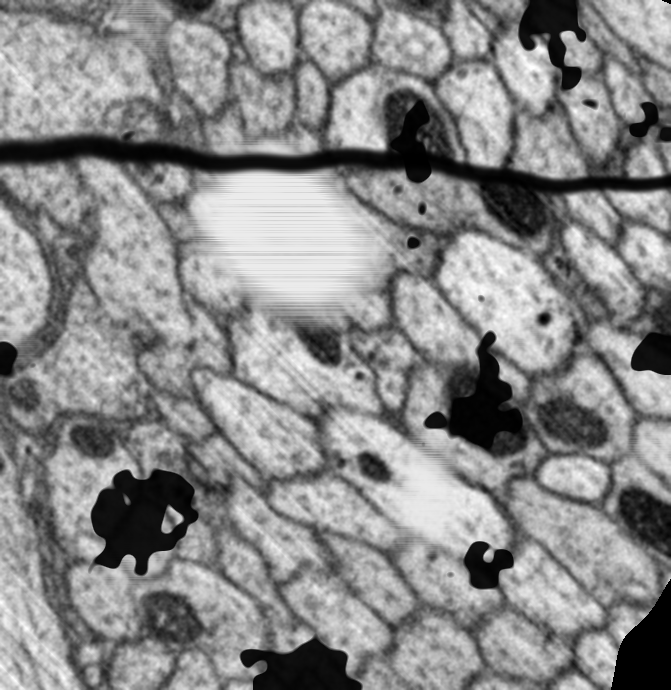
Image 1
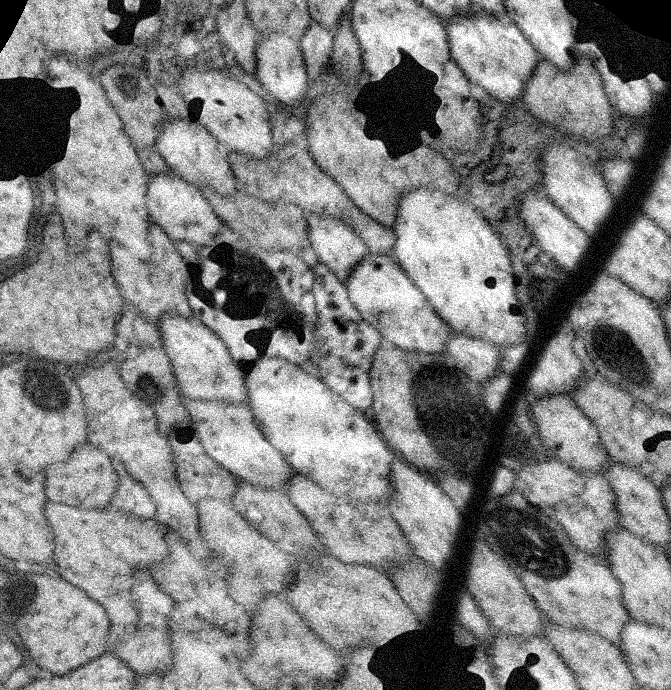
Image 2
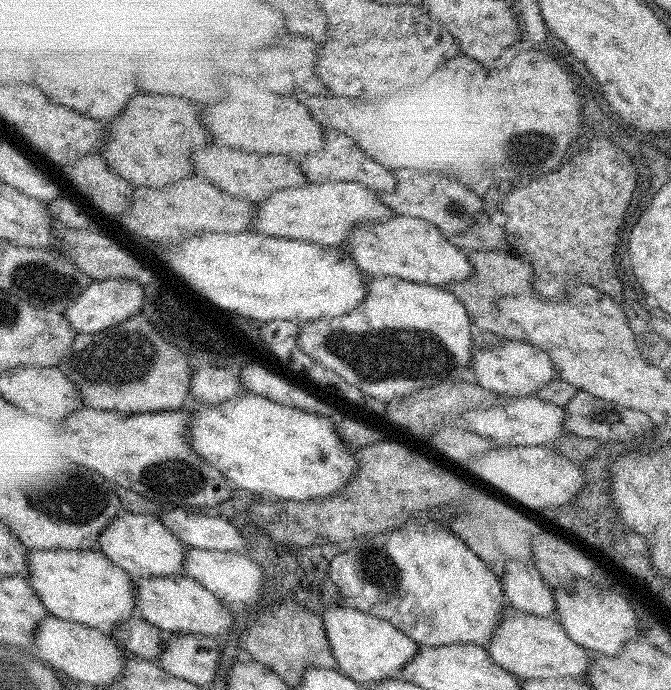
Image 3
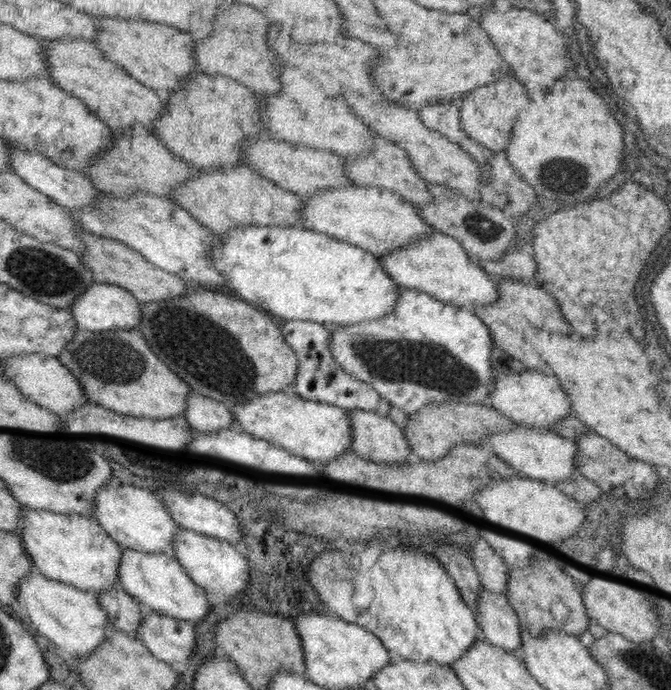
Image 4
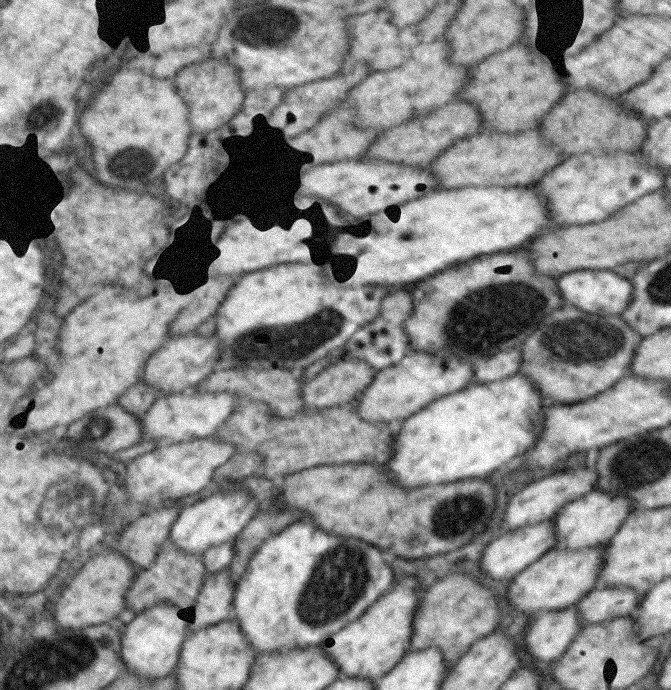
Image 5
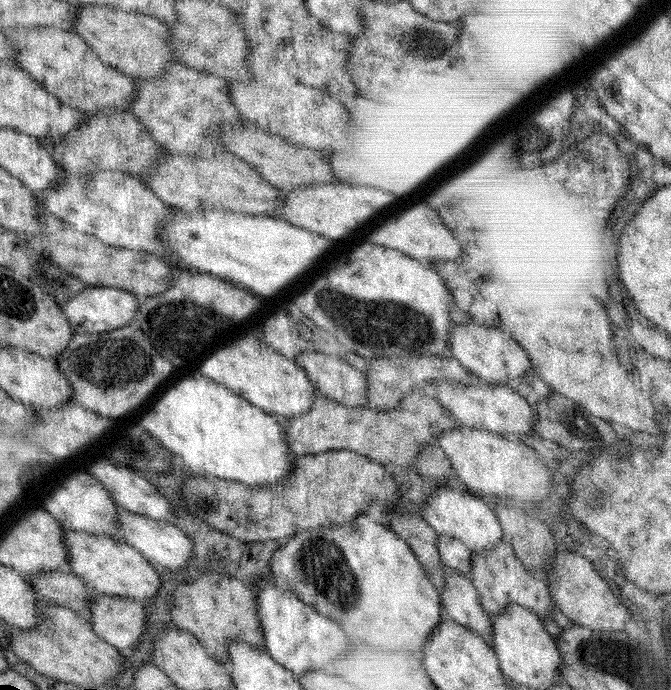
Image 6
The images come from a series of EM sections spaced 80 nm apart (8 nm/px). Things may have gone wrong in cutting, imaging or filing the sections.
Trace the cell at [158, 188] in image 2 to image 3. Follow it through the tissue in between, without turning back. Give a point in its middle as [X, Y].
[516, 368]

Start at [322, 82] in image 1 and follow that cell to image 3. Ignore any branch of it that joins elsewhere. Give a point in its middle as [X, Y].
[523, 586]

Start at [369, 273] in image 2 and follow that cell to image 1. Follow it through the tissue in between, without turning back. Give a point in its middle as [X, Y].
[438, 333]

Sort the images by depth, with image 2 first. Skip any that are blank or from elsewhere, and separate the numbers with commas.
2, 4, 3, 6, 5, 1

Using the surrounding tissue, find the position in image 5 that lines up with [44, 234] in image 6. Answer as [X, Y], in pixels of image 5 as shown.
[637, 221]

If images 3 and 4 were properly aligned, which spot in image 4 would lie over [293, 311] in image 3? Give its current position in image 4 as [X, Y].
[310, 310]

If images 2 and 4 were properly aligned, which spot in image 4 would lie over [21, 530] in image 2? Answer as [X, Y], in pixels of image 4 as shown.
[532, 40]

